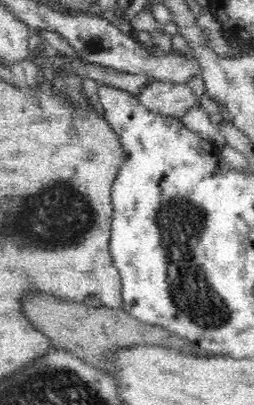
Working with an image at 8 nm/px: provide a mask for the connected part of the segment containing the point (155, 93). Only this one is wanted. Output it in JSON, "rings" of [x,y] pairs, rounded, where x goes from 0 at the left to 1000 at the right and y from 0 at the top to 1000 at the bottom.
{"rings":[[[614,200],[543,244],[594,274],[709,294],[752,269],[803,264],[795,240],[736,202]]]}

